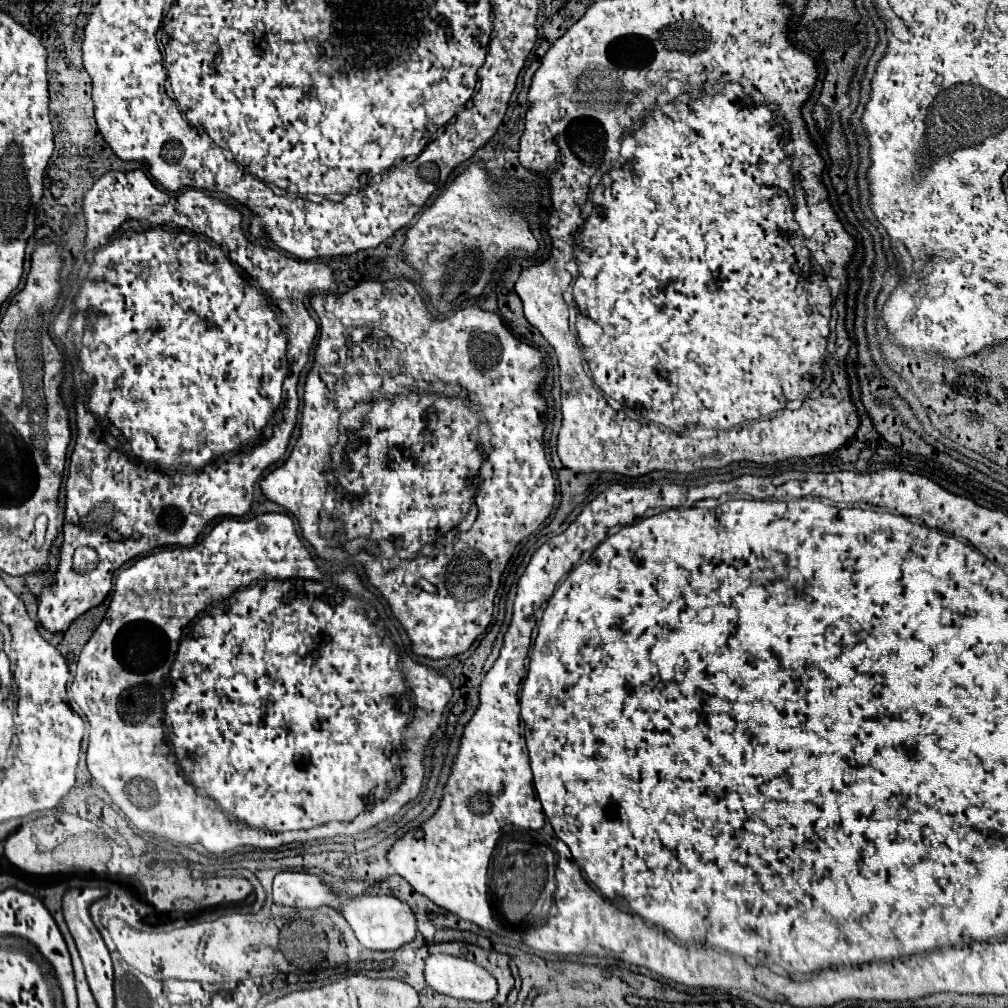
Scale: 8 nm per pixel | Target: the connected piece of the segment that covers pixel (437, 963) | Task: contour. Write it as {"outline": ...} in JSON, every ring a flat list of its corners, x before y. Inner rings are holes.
{"outline":[[432,954,426,960,426,982,440,994,488,1002,498,994,496,978,482,966,448,954]]}

